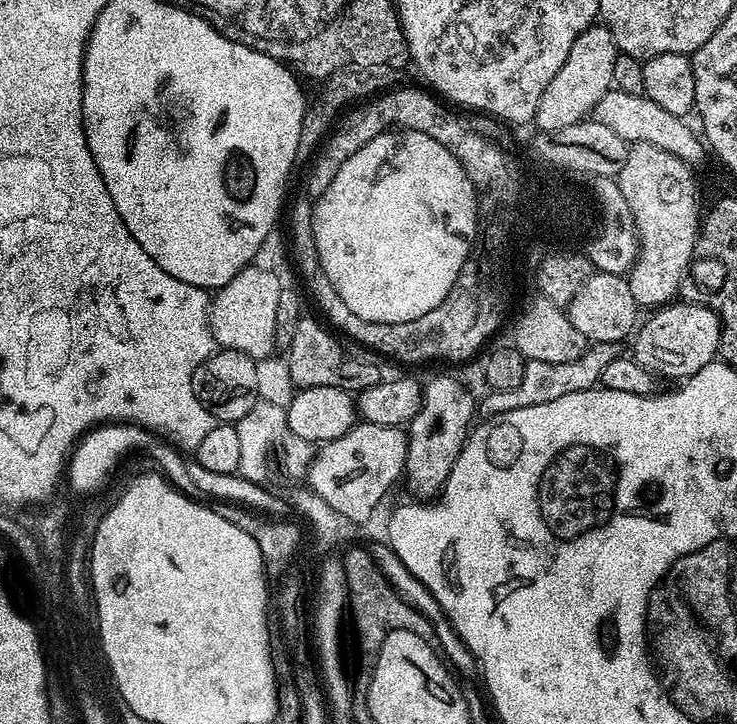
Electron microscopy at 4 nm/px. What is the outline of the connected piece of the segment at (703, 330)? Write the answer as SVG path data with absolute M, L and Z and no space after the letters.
M672 302L667 306L661 306L651 313L648 321L639 325L635 333L636 352L634 358L650 370L657 378L669 376L672 382L680 382L689 376L693 376L702 366L713 363L717 359L720 347L720 315L712 308L707 308L701 304L690 304L687 302Z

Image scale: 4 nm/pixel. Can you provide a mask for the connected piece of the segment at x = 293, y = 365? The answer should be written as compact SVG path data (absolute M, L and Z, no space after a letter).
M301 315L298 326L294 326L294 338L286 350L290 378L297 389L310 386L338 386L350 393L359 394L363 388L374 386L380 381L382 372L379 372L372 364L362 365L346 358L345 341L339 335L329 331L315 315L314 317L308 315Z

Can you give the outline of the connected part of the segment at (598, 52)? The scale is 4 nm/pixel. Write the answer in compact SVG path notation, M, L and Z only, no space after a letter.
M597 22L591 28L582 30L570 46L570 55L562 62L562 70L554 74L550 86L542 93L538 102L535 127L541 132L562 130L562 126L574 126L582 119L591 117L592 108L598 104L598 98L612 88L614 78L614 58L617 55L616 43L610 30Z

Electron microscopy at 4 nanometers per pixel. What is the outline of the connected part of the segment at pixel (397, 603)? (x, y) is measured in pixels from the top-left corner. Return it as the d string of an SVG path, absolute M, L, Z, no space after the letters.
M345 547L342 557L348 583L347 607L350 609L350 620L352 616L353 622L356 623L356 632L360 635L359 655L366 659L368 664L372 664L376 659L388 632L410 630L426 641L435 641L436 627L393 588L392 583L385 578L382 570L374 562L367 547Z

